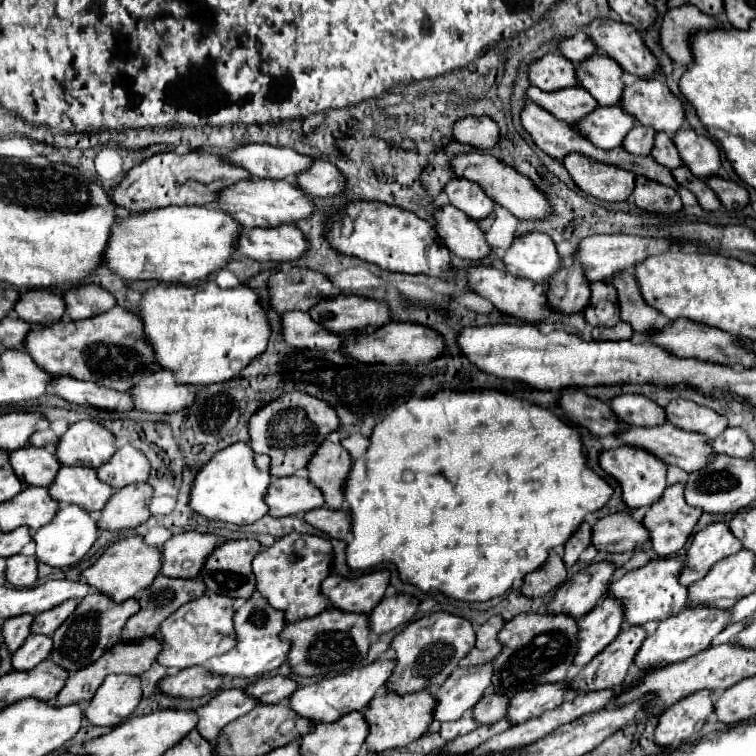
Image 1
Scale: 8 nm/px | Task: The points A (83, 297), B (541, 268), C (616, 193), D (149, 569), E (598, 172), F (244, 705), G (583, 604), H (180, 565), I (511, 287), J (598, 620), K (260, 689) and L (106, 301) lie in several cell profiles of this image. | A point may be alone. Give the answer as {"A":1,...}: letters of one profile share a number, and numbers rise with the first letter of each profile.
{"A":1,"B":2,"C":3,"D":4,"E":3,"F":5,"G":6,"H":7,"I":8,"J":9,"K":10,"L":1}

